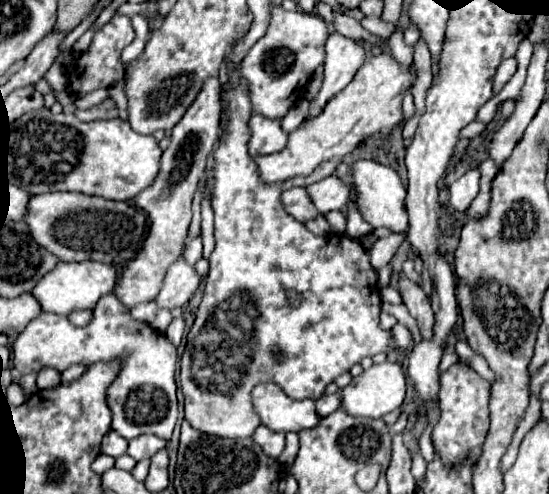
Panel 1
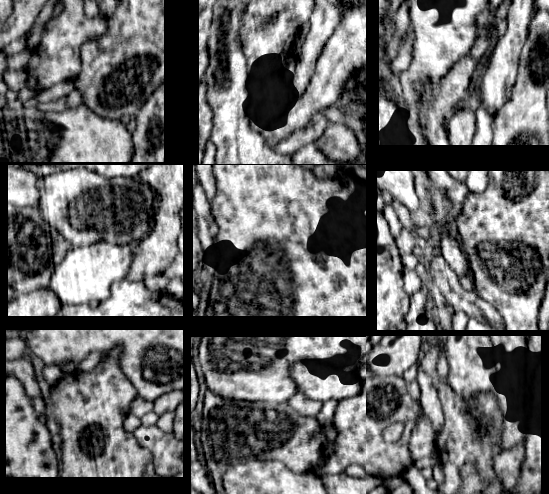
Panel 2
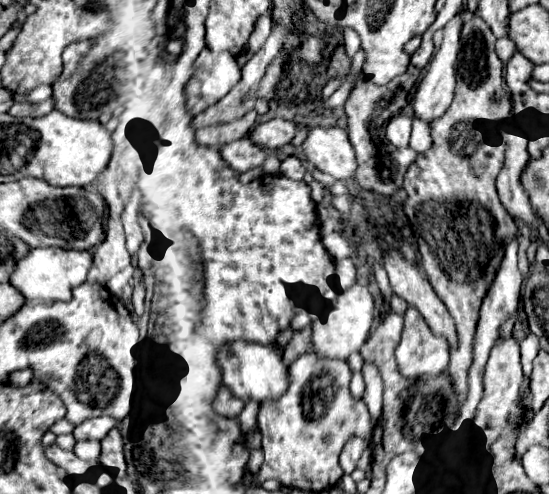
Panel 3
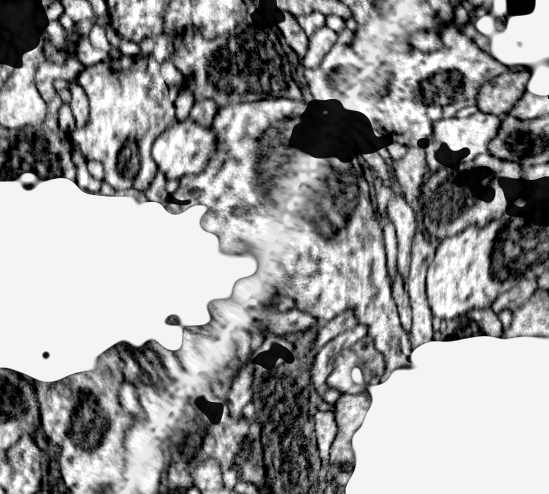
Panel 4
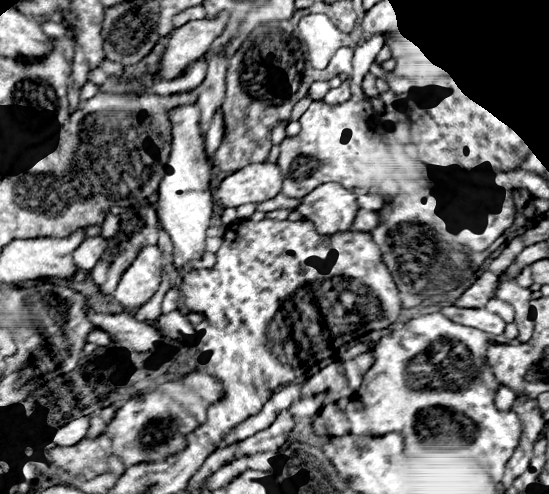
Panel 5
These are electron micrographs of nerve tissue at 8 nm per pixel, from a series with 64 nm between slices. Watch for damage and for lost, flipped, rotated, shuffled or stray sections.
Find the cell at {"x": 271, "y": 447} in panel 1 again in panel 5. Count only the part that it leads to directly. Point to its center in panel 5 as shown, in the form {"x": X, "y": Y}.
{"x": 364, "y": 222}

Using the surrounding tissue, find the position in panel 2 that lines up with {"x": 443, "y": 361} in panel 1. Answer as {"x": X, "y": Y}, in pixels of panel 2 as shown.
{"x": 462, "y": 312}

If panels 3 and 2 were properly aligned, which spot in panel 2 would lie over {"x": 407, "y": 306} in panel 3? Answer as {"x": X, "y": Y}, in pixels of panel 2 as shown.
{"x": 467, "y": 321}

